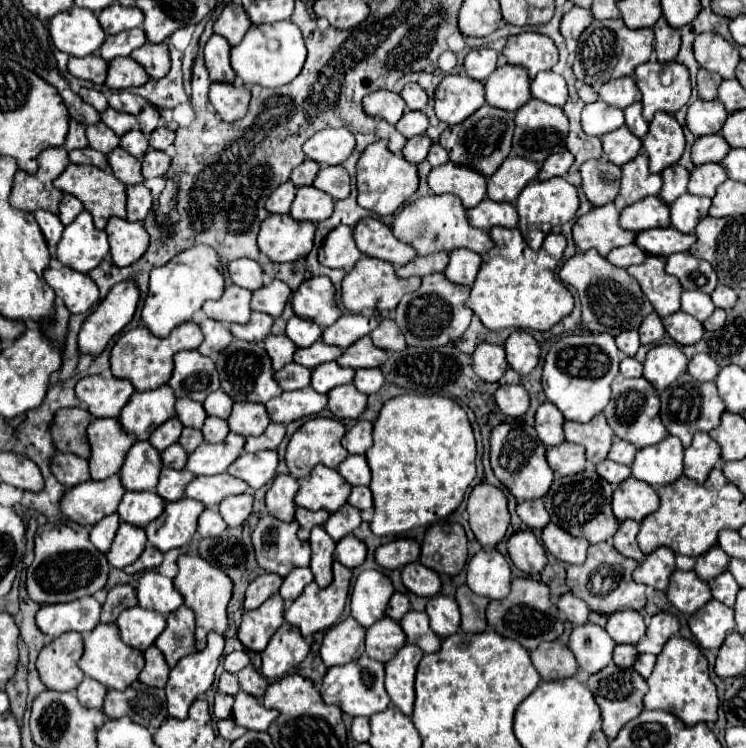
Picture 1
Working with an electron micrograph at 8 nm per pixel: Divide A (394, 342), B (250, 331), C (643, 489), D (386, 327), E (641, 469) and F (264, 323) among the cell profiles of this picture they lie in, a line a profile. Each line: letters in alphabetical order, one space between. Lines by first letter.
A D
B F
C
E

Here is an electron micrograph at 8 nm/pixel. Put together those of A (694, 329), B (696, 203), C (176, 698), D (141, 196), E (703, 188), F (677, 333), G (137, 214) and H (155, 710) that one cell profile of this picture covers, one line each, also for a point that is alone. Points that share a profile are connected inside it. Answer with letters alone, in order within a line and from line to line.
A F
B
C
D G
E
H

